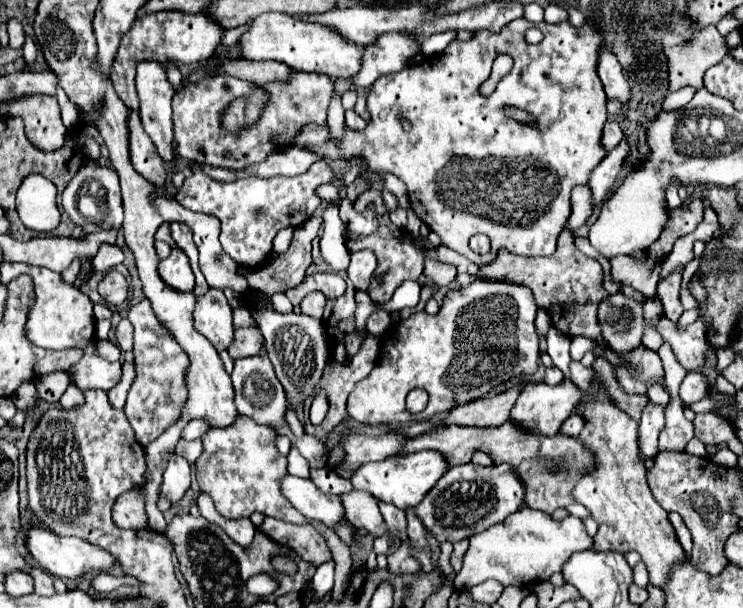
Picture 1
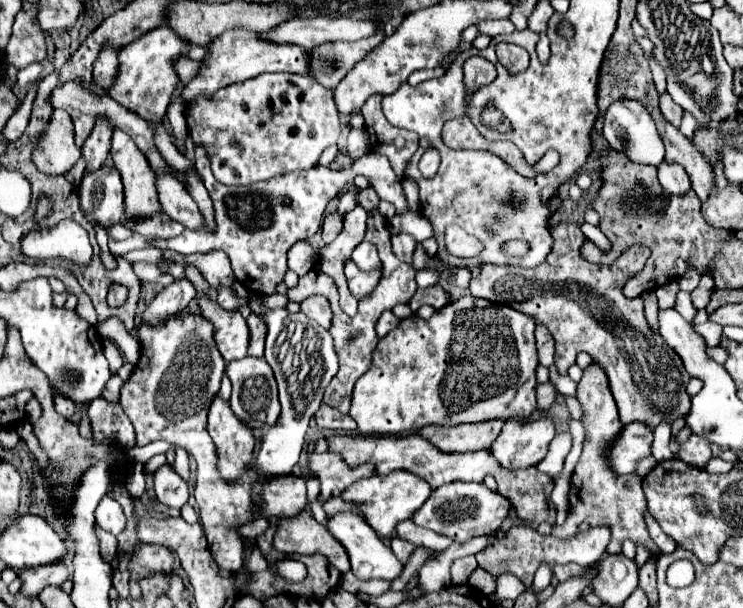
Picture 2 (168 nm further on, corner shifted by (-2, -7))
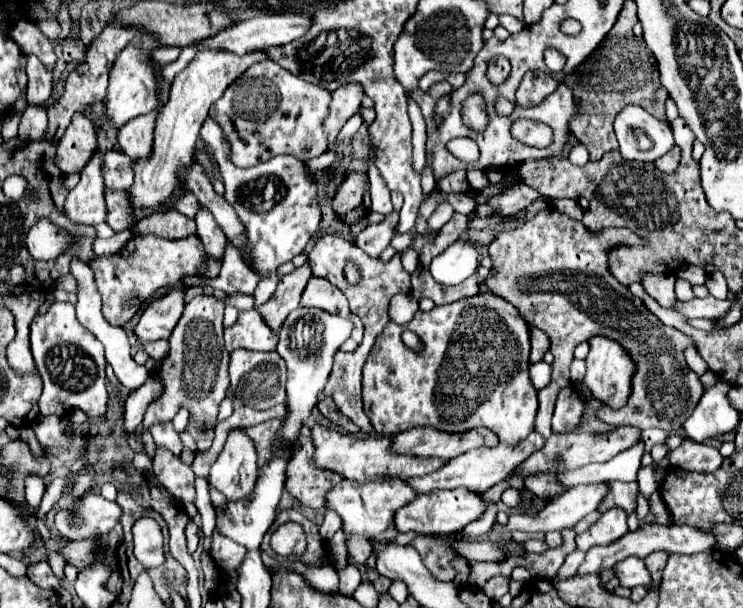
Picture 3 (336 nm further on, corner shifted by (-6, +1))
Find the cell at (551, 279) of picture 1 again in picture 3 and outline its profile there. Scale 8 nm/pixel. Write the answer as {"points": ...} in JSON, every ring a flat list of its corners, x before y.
{"points":[[548,207,548,209,542,209,532,221,526,221,524,225,520,225,512,231,500,231,488,247,494,273,488,279,484,279,482,285,488,291,492,291,494,295,500,295,508,303,512,303,532,327,542,329,552,339,550,351,554,355,554,363,552,363,554,371,552,371,550,383,538,391,540,407,538,407,536,427,534,427,544,439,550,437,550,433,552,433,550,419,554,413,556,397,562,389,566,389,566,385,570,385,568,371,570,371,570,361,574,357,574,349,578,343,588,341,596,335,618,341,622,345,622,349,628,351,628,355,634,359,636,369,638,369,632,377,632,393,630,393,628,403,618,411,606,409,606,407,600,407,596,411,598,419,602,419,604,423,608,423,608,425,634,425,638,429,658,427,658,429,672,433,672,431,682,427,682,423,686,421,686,417,690,417,690,413,694,411,694,405,702,397,704,387,700,385,700,377,688,367,686,357,684,357,684,349,688,345,694,345,694,341,688,339,684,333,662,325,646,309,646,305,642,305,642,299,634,297,630,293,630,289,626,285,618,283,616,277,608,271,608,251,612,251,612,247,620,245,620,241,624,241,624,245,634,245,634,247,640,245,640,237,630,229,610,227,610,229,602,229,600,233,594,233,594,231,586,229,582,221,574,221,568,215,560,213,558,209]]}

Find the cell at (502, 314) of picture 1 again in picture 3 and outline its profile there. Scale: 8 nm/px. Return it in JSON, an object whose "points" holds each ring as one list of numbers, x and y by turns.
{"points":[[478,293,474,297,464,297,460,301,454,301,450,305,440,305,440,307,434,307,432,311,424,313,424,311,418,311,414,315,414,319,410,321,410,325,406,325,406,329,414,331,420,341,422,341,422,351,414,351,410,347,406,347,402,343,402,331,404,327,398,327,394,323,388,323,386,329,376,337,374,341,374,347,368,355,368,361,364,365,364,377,362,377,362,397,364,397,364,411,374,427,376,433,386,433,386,435,394,435,394,433,400,433,400,431,406,431,410,427,418,427,418,425,432,425,440,431,448,431,448,433,464,433,472,427,490,427,498,437,500,441,508,443,508,445,516,445,518,441,522,441,532,429,534,429,534,417,536,417,536,411,538,411,538,399,536,399,536,389,530,381,530,373,528,373,528,367,530,367,530,325,526,323,526,319,518,313,518,309,514,305,510,305,508,301,504,301,502,297,494,295,494,293]]}

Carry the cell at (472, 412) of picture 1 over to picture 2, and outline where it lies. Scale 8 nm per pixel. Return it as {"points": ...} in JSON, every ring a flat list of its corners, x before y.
{"points":[[484,421,472,425,458,427,436,427,428,425,418,431,418,435,426,437,438,451,442,453,464,453,464,451,480,451,488,449,492,441,498,437,502,429,502,421]]}

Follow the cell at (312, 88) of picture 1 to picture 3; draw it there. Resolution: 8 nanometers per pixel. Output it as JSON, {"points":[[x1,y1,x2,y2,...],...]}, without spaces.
{"points":[[260,61,226,89,210,109,210,117,224,129,226,141,232,147,232,163,248,169,276,155,294,155,302,161,322,155,328,149,324,121,330,101,332,93,320,85,296,77,274,61]]}

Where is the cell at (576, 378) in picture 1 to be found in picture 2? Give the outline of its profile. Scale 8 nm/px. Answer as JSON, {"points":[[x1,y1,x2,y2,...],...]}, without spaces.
{"points":[[592,361,590,367,584,369,584,377,578,383,578,401,584,409,584,427,586,427,586,441,584,441,584,451,582,457,574,469,572,475,572,483,570,483,570,511,568,517,562,525,554,525,552,527,552,535,558,539,568,539,576,535,576,529,582,521,590,523,590,527,596,525,608,525,612,529,612,539,608,545,608,553,620,553,622,551,622,543,626,539,634,541,634,543,644,543,648,547,650,553,658,555,658,547,652,543,652,539,648,537,648,529,644,523,644,511,646,507,646,497,642,491,642,479,634,473,630,475,616,475,614,471,610,471,608,461,606,461,606,451,610,447,610,443,614,441,614,437,620,433,622,423,618,419,618,407,616,401,610,393,610,385,608,385,608,377,604,373,604,369]]}

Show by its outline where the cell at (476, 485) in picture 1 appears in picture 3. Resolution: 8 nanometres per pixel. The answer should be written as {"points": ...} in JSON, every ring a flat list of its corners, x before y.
{"points":[[440,489,426,495,418,495,410,505,404,505,394,515,394,525,398,531,416,531,416,533,444,533,444,535,456,535,462,527,468,523,480,519,486,509,490,507,490,501,484,501,480,493,472,493,468,489]]}

